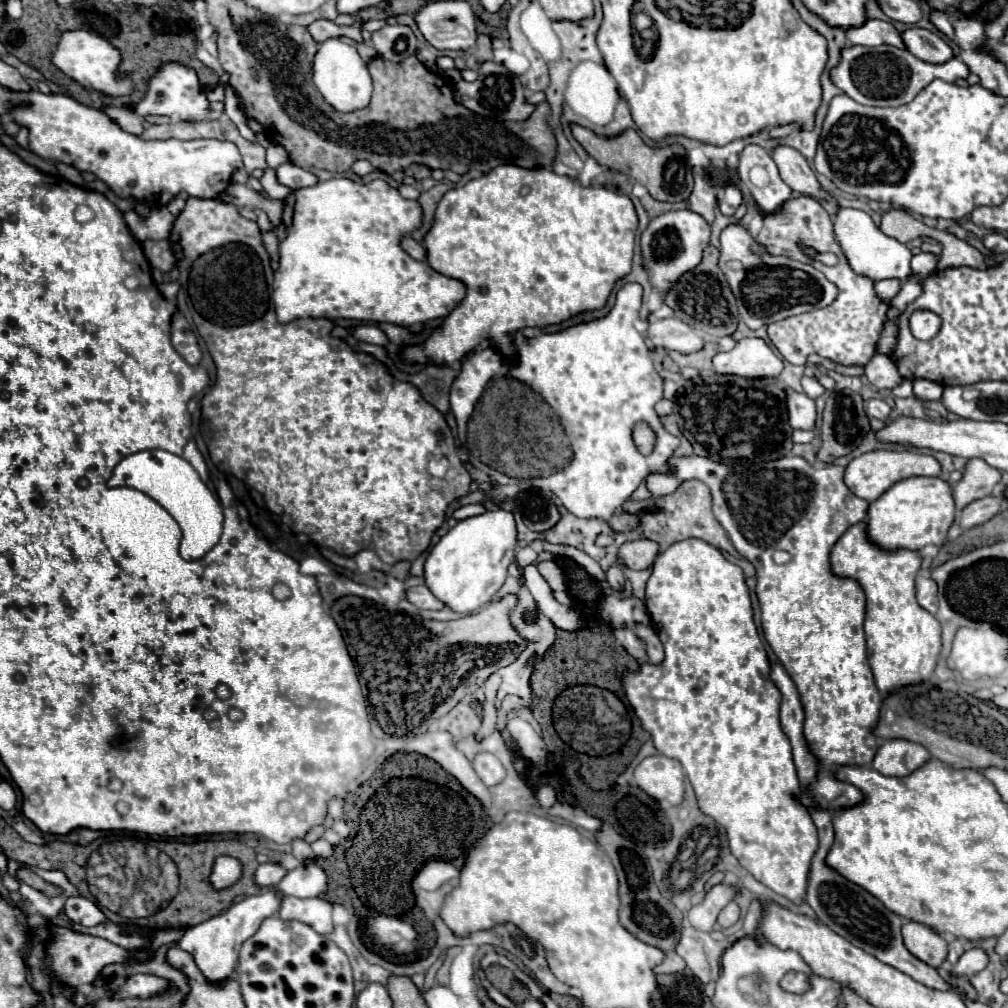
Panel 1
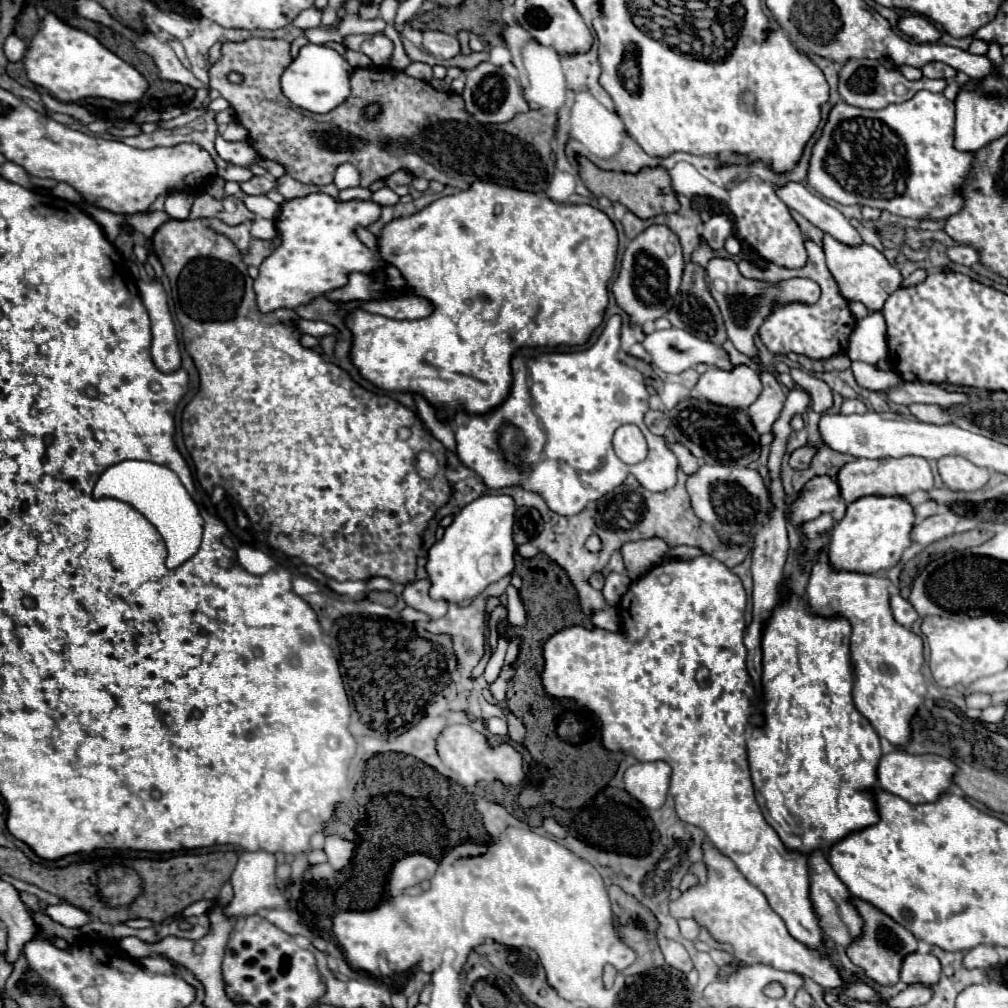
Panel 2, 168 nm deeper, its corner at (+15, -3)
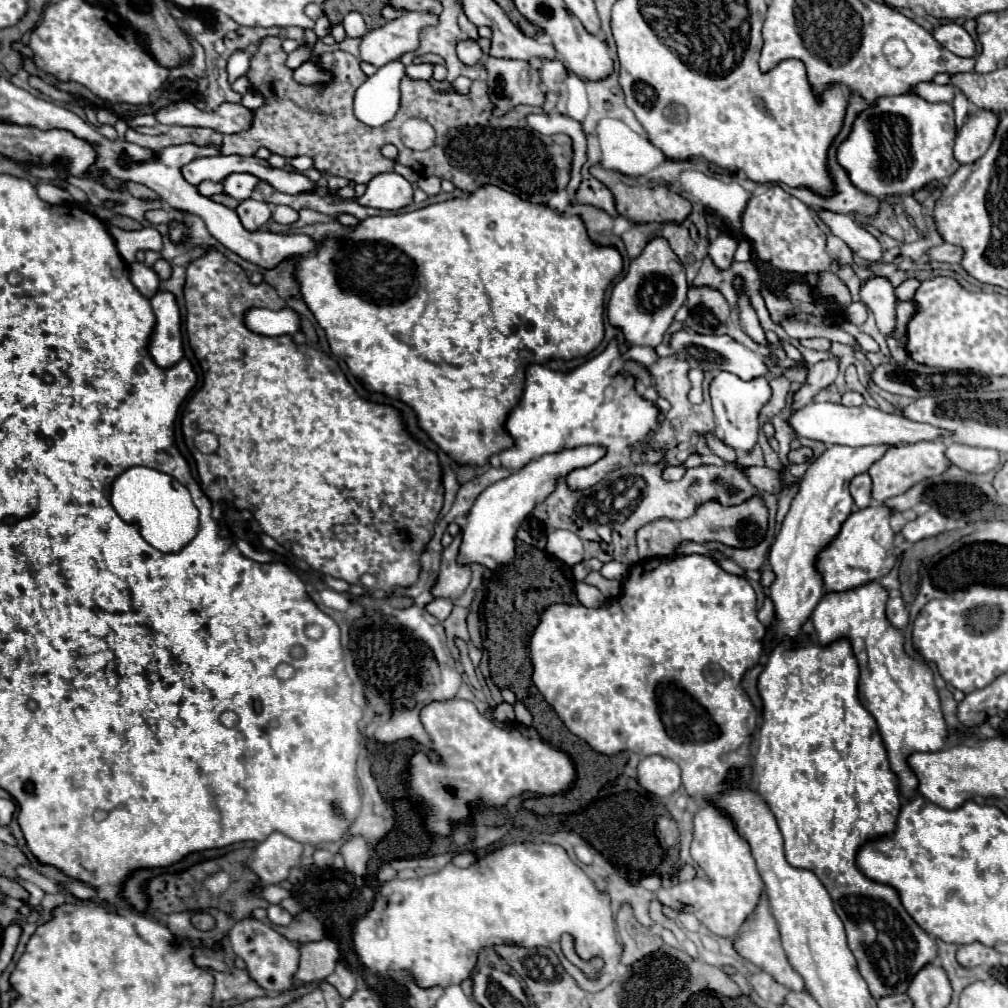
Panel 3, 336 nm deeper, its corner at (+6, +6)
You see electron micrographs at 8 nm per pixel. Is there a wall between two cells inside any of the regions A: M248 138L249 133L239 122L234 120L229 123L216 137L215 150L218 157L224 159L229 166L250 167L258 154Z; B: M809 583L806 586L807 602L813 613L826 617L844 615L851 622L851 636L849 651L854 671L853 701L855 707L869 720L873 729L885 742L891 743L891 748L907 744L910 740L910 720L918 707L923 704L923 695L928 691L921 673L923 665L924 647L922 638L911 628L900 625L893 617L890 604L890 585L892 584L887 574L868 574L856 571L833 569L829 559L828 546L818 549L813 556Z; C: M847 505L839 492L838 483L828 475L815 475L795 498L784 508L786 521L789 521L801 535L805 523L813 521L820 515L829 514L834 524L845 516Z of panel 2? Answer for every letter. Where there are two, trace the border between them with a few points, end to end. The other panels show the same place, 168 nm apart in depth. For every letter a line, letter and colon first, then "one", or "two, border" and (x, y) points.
A: two, border (219, 134), (229, 141), (247, 140)
B: one
C: one

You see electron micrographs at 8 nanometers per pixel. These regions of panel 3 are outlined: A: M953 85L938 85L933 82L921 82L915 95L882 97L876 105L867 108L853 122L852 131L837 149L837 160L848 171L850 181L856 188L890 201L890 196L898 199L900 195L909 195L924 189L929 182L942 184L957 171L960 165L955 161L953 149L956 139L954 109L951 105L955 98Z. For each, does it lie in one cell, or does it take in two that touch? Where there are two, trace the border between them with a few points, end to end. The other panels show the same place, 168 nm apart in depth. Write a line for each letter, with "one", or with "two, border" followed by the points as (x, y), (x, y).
A: two, border (915, 95), (917, 94), (927, 101), (945, 101), (950, 104)

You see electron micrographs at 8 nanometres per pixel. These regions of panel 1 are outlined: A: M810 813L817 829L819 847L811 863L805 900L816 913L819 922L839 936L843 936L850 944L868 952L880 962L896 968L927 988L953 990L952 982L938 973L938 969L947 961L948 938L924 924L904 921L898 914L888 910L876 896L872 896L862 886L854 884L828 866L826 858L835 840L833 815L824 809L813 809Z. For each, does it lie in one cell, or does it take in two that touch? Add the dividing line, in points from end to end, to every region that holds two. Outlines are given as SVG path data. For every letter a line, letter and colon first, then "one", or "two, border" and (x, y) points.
A: two, border (904, 921), (900, 928), (903, 945), (915, 957), (937, 969)

